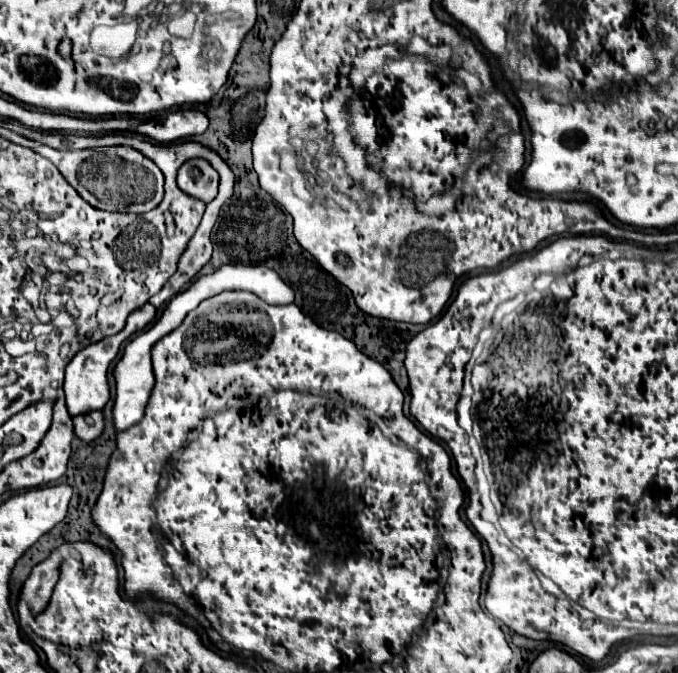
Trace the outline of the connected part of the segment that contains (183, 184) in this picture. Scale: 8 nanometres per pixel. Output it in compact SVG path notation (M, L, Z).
M195 158L195 160L185 162L185 166L181 166L177 174L177 186L185 194L199 198L207 204L217 196L219 174L209 166L209 162Z

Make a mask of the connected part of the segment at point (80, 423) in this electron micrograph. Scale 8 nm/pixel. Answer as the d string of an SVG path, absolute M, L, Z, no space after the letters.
M93 412L93 414L85 414L81 418L73 418L73 432L81 442L89 444L103 432L103 414Z

